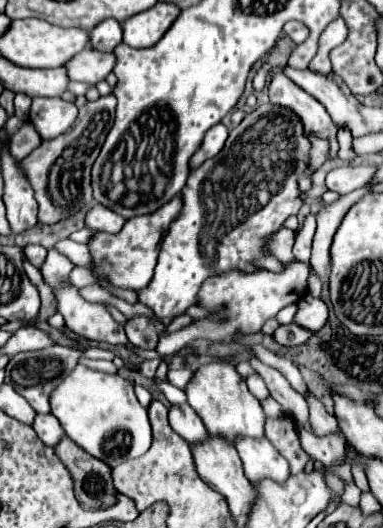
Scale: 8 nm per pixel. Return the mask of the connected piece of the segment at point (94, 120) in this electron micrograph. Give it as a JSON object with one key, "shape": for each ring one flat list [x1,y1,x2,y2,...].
{"shape":[[115,95,89,101,83,109,79,109,77,121,63,135,51,141,43,141,31,155,17,163,35,191,35,199,39,203,39,223,43,225,59,223,93,203,91,165,95,163,99,149,105,143,109,129,113,127,115,103,117,103]]}

